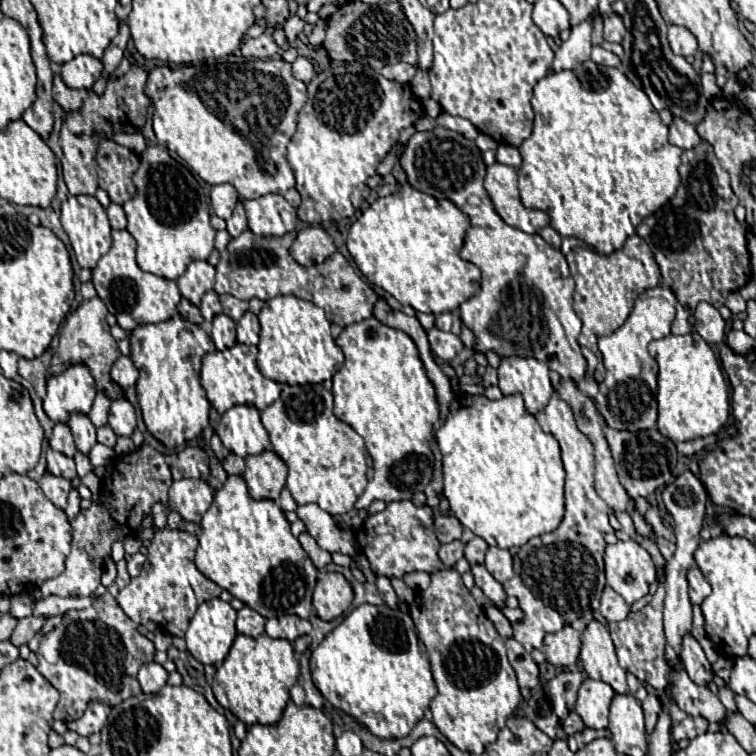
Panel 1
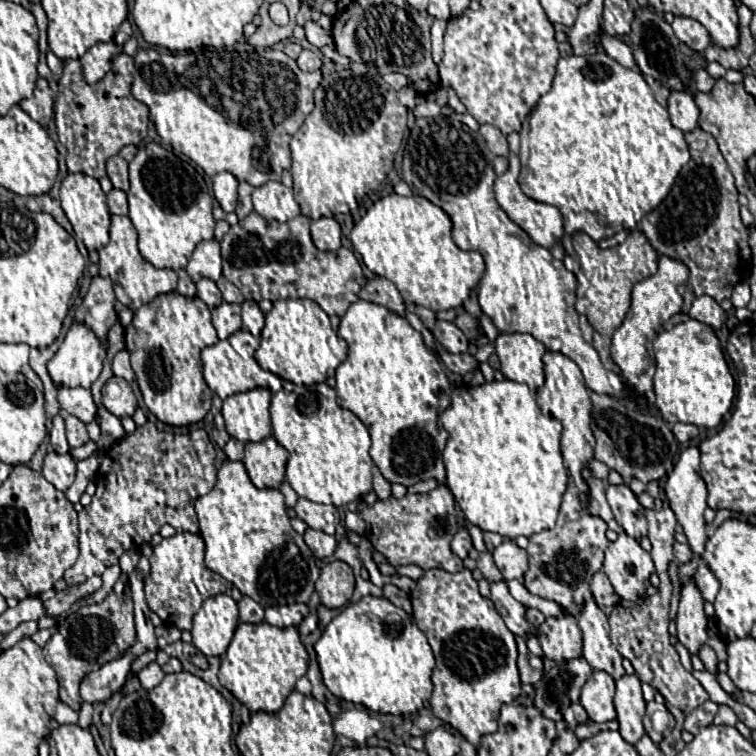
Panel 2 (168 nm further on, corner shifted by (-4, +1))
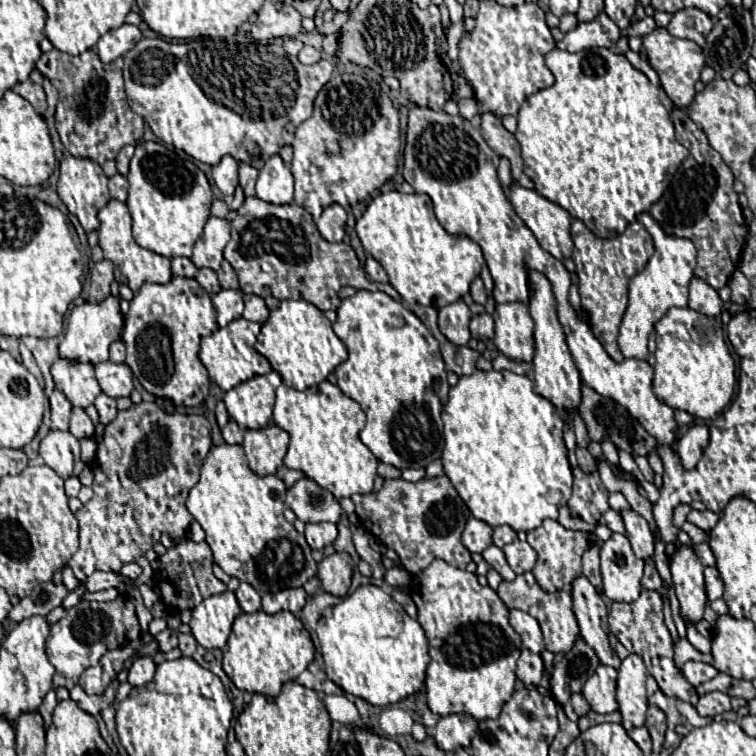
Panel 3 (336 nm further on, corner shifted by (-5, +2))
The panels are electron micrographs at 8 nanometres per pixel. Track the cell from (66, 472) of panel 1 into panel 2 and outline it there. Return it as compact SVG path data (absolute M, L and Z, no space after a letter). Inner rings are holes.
M59 415L53 419L53 427L49 431L49 441L51 441L53 451L59 455L67 455L71 451L67 439L65 439L65 425L63 425L63 419Z

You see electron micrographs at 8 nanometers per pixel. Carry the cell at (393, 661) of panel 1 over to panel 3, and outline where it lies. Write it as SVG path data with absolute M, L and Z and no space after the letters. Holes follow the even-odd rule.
M366 584L358 586L350 596L342 598L336 606L330 608L328 616L322 616L316 626L318 640L322 644L322 656L326 664L326 674L332 682L336 682L344 692L364 698L374 706L390 706L400 702L402 698L418 692L426 678L426 666L430 662L428 656L428 638L418 624L418 620L410 618L404 608L380 586Z

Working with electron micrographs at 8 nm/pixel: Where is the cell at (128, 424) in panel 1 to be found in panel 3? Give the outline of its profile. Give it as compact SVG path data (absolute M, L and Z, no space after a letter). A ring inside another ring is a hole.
M110 360L96 364L96 378L104 392L112 398L130 396L134 384L132 384L132 370L128 364L114 364Z

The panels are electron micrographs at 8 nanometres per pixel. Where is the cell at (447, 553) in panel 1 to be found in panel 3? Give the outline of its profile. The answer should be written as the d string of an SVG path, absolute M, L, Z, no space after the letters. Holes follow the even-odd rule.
M470 518L466 522L462 542L470 552L484 552L488 546L492 546L492 526L484 524L482 520Z

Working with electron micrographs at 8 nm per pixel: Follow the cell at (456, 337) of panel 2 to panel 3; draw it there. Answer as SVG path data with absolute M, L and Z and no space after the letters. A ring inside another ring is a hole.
M464 300L452 302L452 304L438 310L440 332L450 342L454 342L456 346L468 344L468 340L470 340L470 328L468 328L470 320L472 320L472 312L470 312L470 308L466 306Z

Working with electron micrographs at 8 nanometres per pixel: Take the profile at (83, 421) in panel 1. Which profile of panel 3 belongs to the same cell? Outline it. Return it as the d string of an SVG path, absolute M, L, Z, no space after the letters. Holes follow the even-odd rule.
M58 358L52 364L52 376L56 388L60 388L74 406L86 408L100 394L100 384L94 376L94 364L90 362L72 362Z

